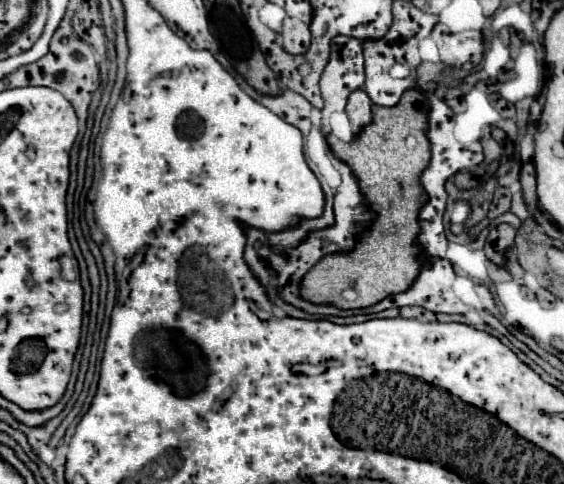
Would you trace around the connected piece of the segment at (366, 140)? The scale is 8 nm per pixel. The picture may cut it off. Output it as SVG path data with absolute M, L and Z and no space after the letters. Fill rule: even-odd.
M410 89L394 107L374 105L372 123L350 143L342 143L338 137L328 135L334 155L352 167L356 179L360 181L360 189L370 207L378 213L378 219L372 229L362 233L352 253L326 255L304 275L300 283L302 299L316 305L334 305L338 309L362 309L412 287L426 265L426 257L422 255L416 239L420 233L418 213L428 201L420 183L420 175L430 163L430 141L426 137L428 113L428 97L418 89ZM346 289L356 291L354 301L346 301L342 297Z

